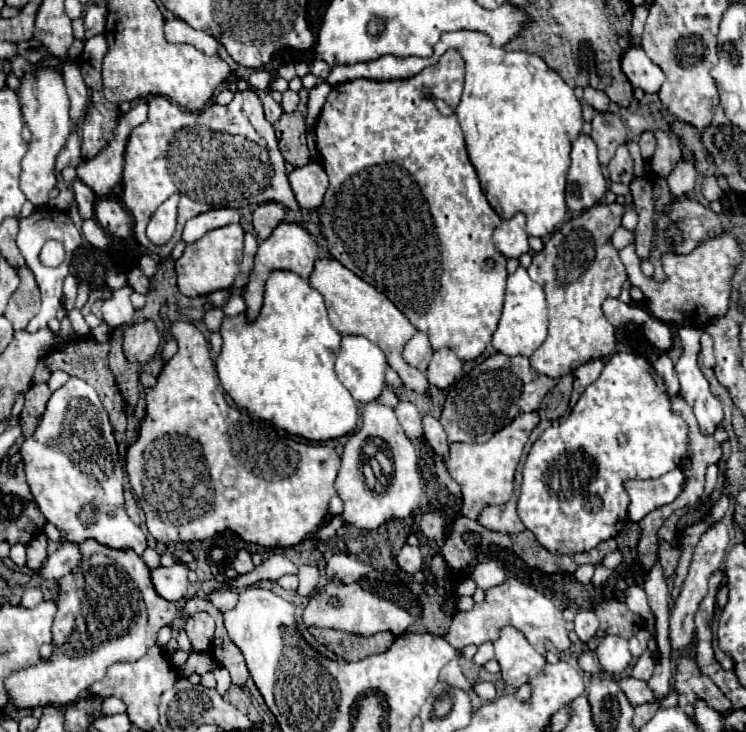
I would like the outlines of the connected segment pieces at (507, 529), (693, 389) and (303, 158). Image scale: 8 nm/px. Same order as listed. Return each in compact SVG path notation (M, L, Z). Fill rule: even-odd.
M514 493L510 501L502 503L502 505L496 505L496 507L486 507L478 521L492 529L492 531L502 531L502 533L520 533L524 531L526 527L522 525L518 513L516 513L516 503L518 503L518 495Z
M682 327L678 335L682 341L682 355L674 369L680 379L680 397L694 409L700 431L704 435L712 435L714 429L722 423L724 415L720 401L712 395L710 385L698 367L700 329Z
M302 89L296 111L284 113L280 117L280 121L274 123L280 153L284 155L286 163L290 163L294 167L302 167L310 159L308 145L306 145L306 129L304 129L306 101L308 101L308 89Z

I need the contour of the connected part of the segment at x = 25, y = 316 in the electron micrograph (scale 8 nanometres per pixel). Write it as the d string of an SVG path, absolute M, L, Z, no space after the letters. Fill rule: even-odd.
M26 267L20 273L22 273L22 277L20 277L22 279L22 285L10 297L8 309L4 313L4 317L14 325L16 331L24 329L28 325L28 321L40 309L40 291L38 291L38 285L36 285L34 275L30 271L26 271Z

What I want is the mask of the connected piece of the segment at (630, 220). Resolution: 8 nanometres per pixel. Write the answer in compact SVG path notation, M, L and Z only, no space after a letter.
M626 207L624 209L624 219L622 219L622 227L626 227L629 231L635 231L638 224L638 213L634 207Z

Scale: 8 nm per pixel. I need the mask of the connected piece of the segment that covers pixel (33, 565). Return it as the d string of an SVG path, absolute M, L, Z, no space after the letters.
M38 535L36 539L32 539L28 545L26 545L26 551L28 551L28 569L32 571L40 571L42 563L46 561L46 547L48 547L48 539L44 535Z

